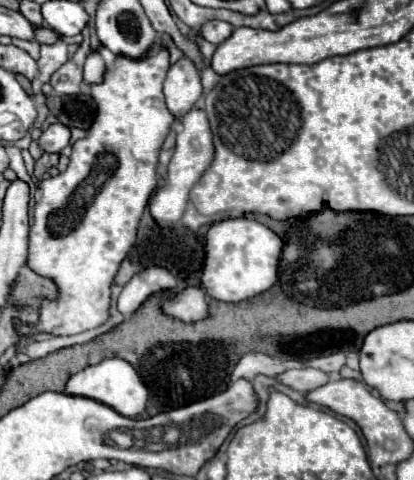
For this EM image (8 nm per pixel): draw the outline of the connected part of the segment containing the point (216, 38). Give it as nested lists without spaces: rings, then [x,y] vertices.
[[[209,21],[209,23],[205,23],[205,27],[201,27],[201,35],[203,35],[203,39],[207,39],[211,43],[221,45],[225,39],[229,39],[233,29],[235,27],[227,21]]]

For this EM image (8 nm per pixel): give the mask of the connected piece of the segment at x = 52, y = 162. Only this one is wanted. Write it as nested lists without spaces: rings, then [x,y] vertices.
[[[43,153],[43,157],[35,163],[35,175],[43,177],[43,173],[51,167],[55,167],[59,163],[59,155],[57,153]]]

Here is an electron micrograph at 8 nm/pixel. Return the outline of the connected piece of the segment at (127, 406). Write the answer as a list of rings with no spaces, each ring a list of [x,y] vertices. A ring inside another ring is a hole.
[[[105,359],[99,365],[91,365],[79,373],[75,373],[65,387],[67,395],[81,395],[87,399],[95,399],[103,405],[113,407],[117,413],[125,415],[125,417],[135,417],[145,409],[147,403],[147,387],[141,383],[137,371],[123,359]]]

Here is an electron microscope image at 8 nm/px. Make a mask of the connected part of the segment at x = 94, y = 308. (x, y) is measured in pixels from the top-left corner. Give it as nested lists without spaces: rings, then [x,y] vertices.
[[[159,45],[155,49],[149,49],[145,57],[141,59],[129,59],[125,55],[117,55],[115,57],[115,63],[113,63],[113,69],[107,69],[105,75],[103,75],[103,81],[101,83],[93,83],[89,85],[89,93],[91,97],[95,99],[97,103],[97,117],[91,125],[91,129],[87,131],[87,137],[85,139],[79,139],[77,143],[73,143],[73,153],[71,153],[71,163],[67,167],[65,173],[59,173],[57,177],[51,177],[51,179],[43,179],[35,191],[35,209],[33,209],[33,225],[31,225],[31,231],[29,231],[29,267],[33,271],[37,271],[39,275],[47,275],[51,277],[57,287],[59,287],[59,301],[57,303],[51,303],[51,301],[45,301],[43,303],[43,309],[41,309],[41,319],[39,319],[39,325],[37,325],[37,331],[49,331],[53,335],[73,335],[73,333],[81,333],[81,331],[87,331],[87,329],[95,329],[99,325],[103,325],[107,319],[109,319],[109,309],[111,309],[111,285],[113,285],[113,279],[123,263],[123,259],[127,257],[129,249],[133,247],[135,243],[135,237],[137,237],[137,227],[139,227],[139,221],[141,221],[141,215],[147,207],[147,201],[151,197],[151,193],[155,191],[157,187],[157,161],[159,161],[159,151],[161,151],[161,145],[165,141],[165,137],[169,135],[171,131],[171,125],[177,121],[177,117],[167,109],[165,105],[165,97],[163,97],[163,81],[167,77],[167,71],[169,71],[169,51]]]

